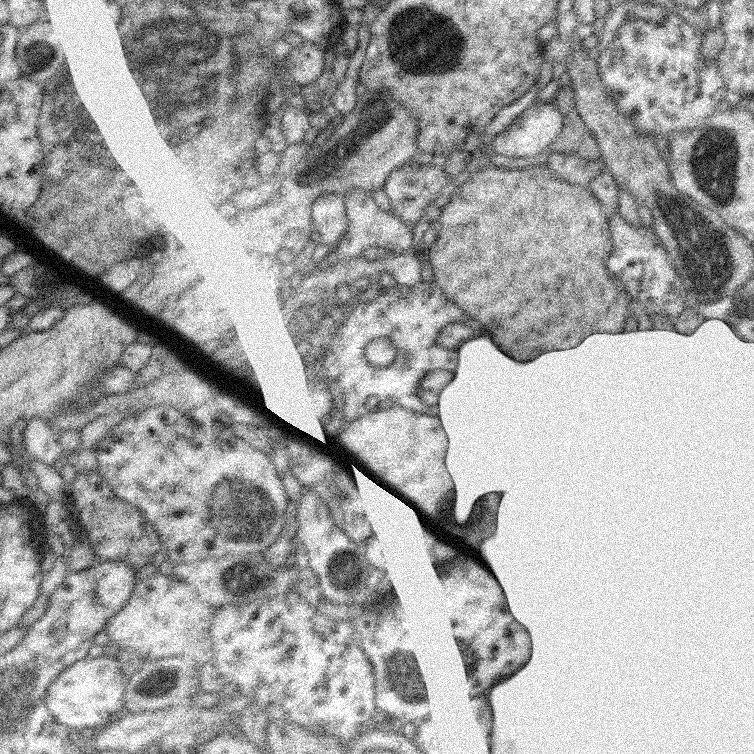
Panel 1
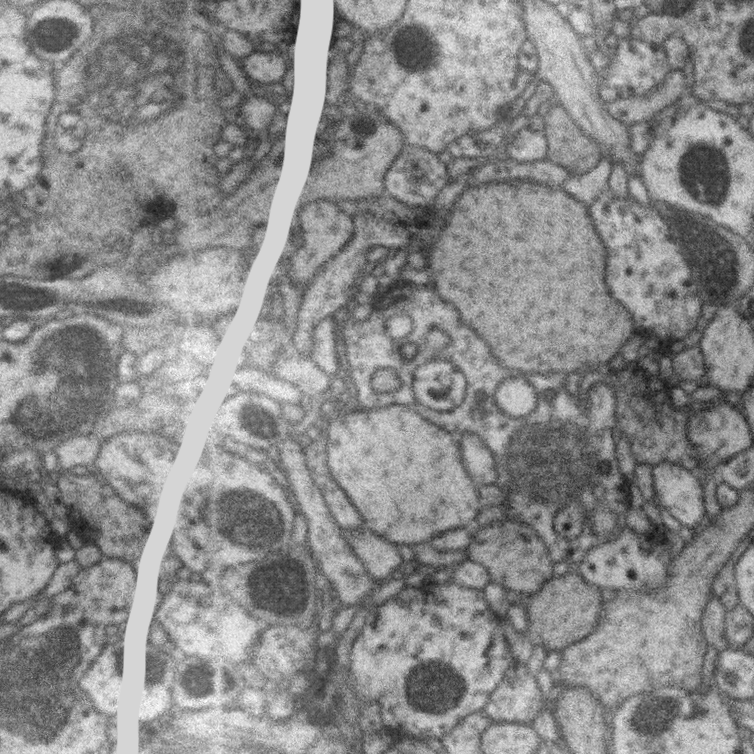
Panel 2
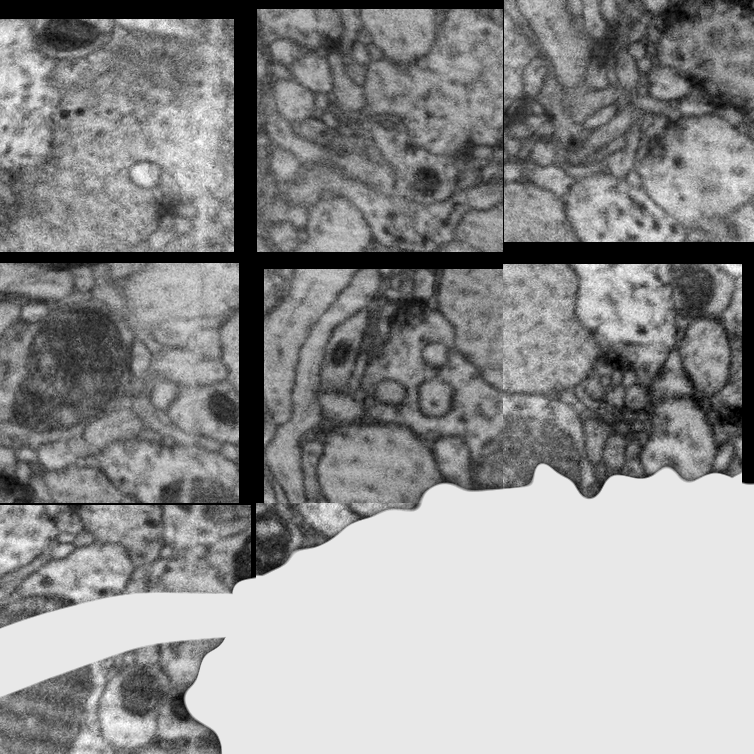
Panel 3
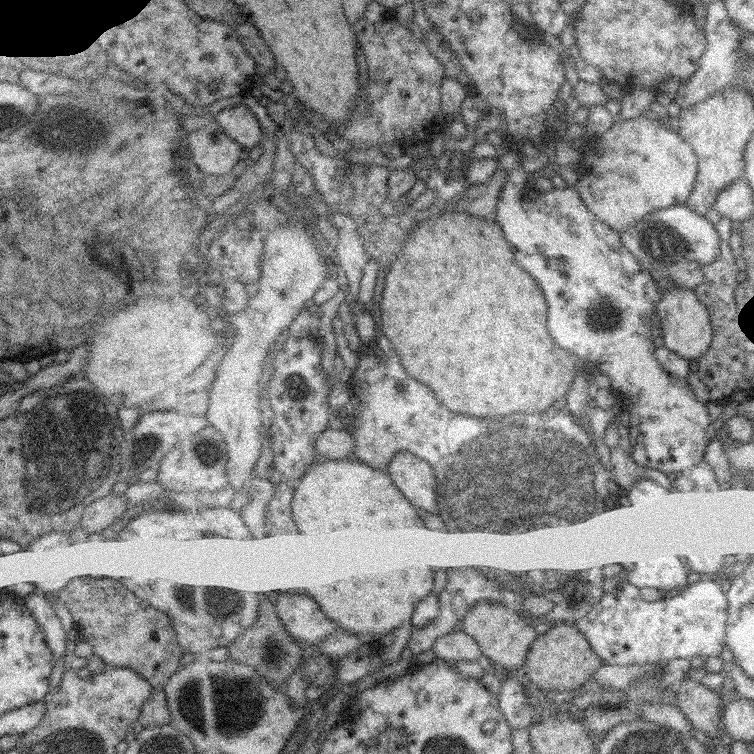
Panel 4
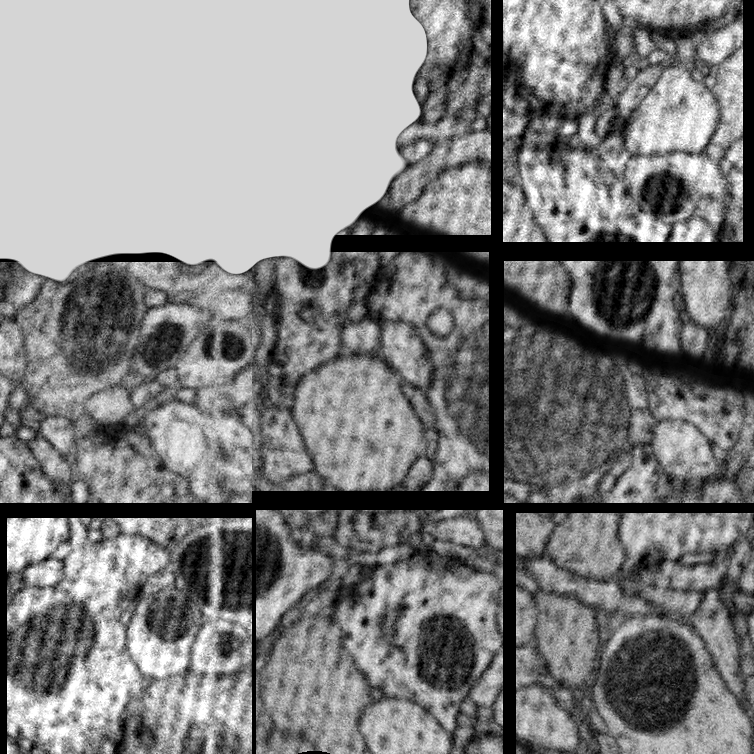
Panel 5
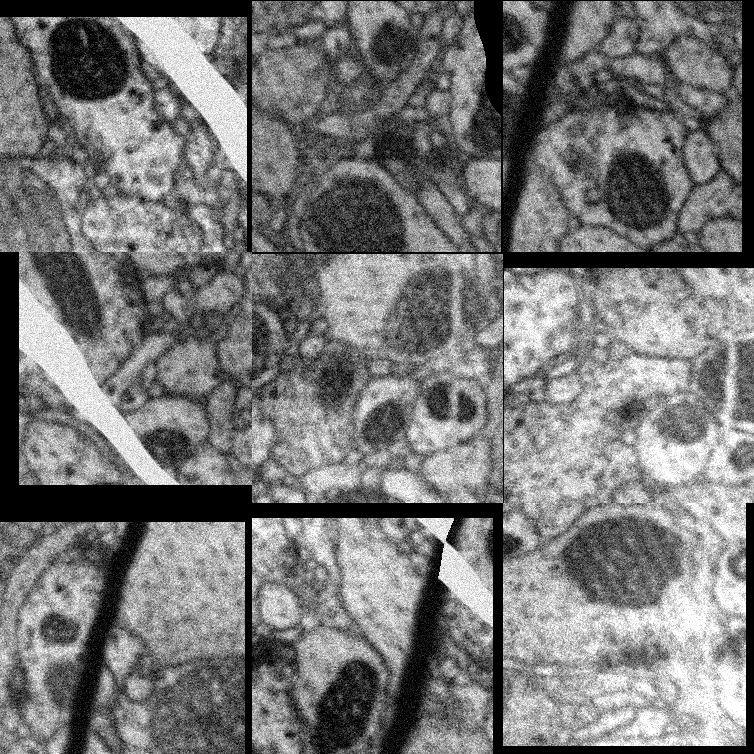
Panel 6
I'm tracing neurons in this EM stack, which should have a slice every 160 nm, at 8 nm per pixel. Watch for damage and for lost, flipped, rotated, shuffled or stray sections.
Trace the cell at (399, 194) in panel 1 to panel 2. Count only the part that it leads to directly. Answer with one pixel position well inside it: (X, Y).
(418, 175)

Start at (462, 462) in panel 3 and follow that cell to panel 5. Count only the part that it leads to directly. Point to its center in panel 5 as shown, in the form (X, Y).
(402, 347)

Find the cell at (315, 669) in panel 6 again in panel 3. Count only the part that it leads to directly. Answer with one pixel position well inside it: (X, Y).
(339, 233)

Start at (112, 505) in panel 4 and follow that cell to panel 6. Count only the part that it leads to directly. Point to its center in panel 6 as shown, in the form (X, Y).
(338, 477)

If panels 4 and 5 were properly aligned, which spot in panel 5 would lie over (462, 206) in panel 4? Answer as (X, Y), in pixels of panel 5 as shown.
(486, 149)

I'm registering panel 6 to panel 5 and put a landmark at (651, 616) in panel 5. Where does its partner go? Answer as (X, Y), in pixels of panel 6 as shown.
(353, 162)

